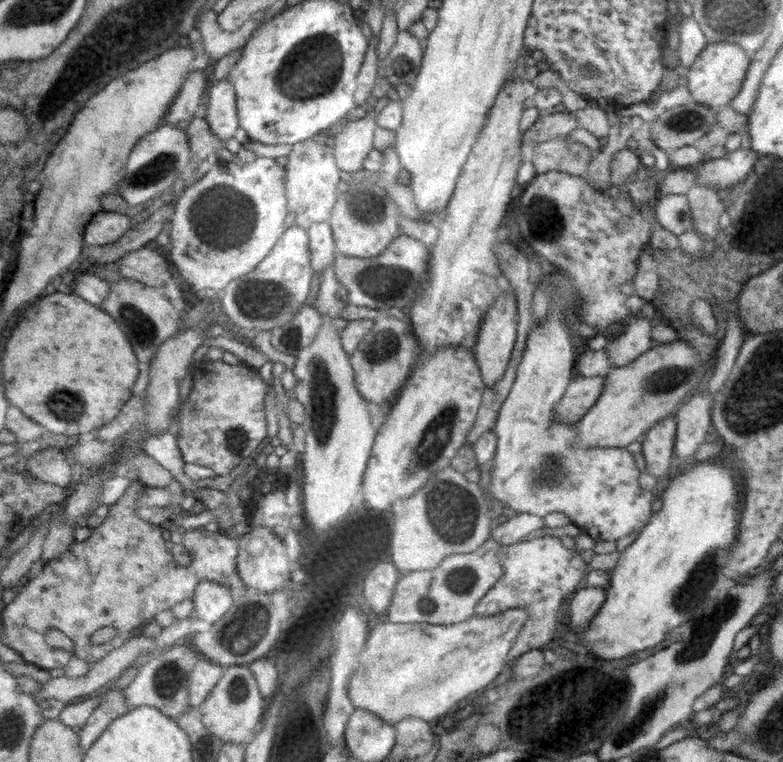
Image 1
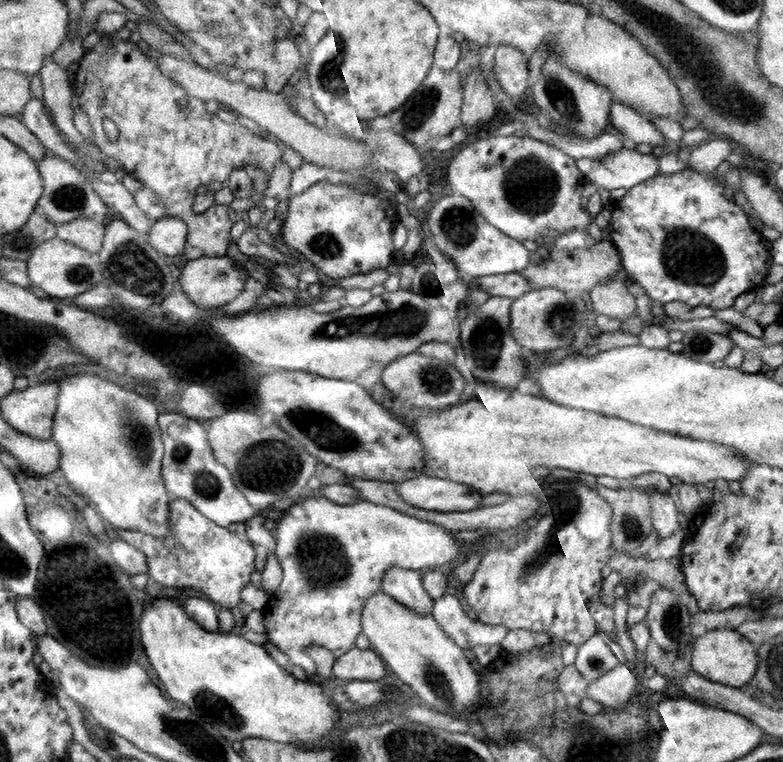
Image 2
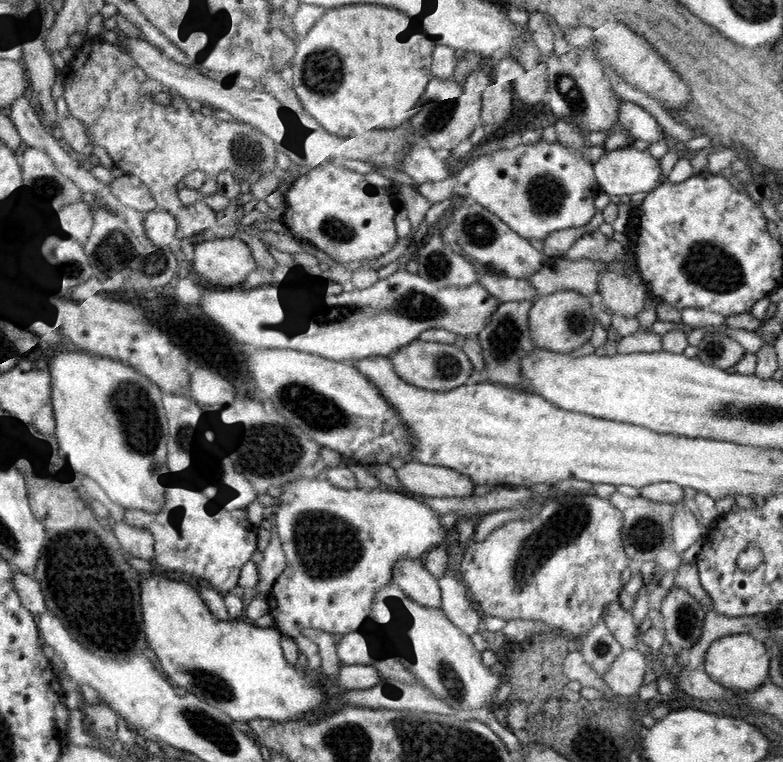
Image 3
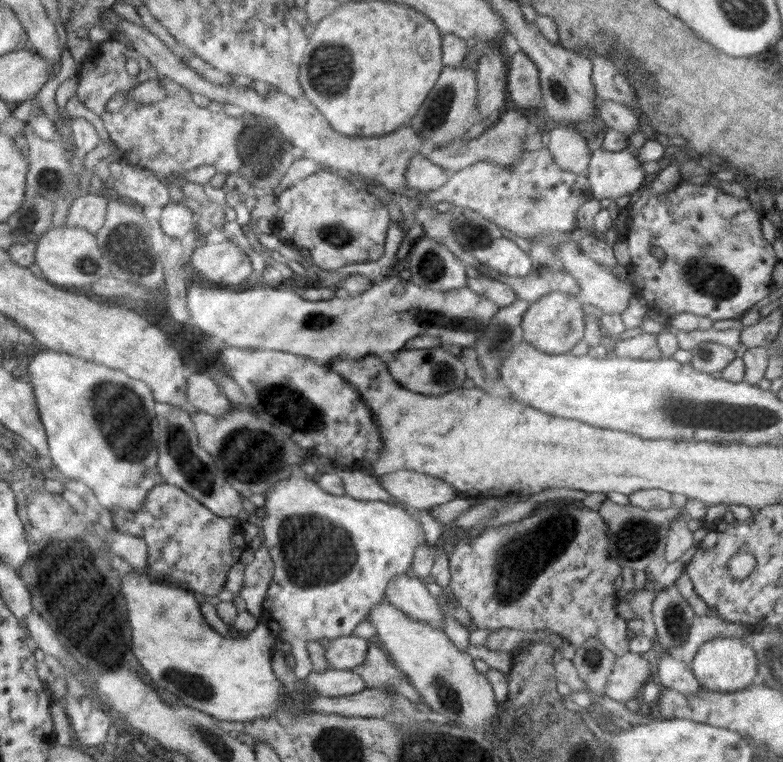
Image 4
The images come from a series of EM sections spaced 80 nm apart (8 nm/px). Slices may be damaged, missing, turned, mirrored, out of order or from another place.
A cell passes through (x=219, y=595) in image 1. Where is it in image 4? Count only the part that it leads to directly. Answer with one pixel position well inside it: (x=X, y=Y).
(x=176, y=221)

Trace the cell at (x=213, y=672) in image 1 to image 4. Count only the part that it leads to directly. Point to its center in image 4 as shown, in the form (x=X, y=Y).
(x=89, y=212)

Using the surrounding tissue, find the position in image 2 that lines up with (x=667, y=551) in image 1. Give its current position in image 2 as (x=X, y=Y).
(x=259, y=684)

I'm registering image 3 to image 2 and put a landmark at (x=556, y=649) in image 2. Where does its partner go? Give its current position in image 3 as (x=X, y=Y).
(x=560, y=633)

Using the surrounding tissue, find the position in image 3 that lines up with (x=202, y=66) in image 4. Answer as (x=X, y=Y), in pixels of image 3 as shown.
(x=192, y=71)

